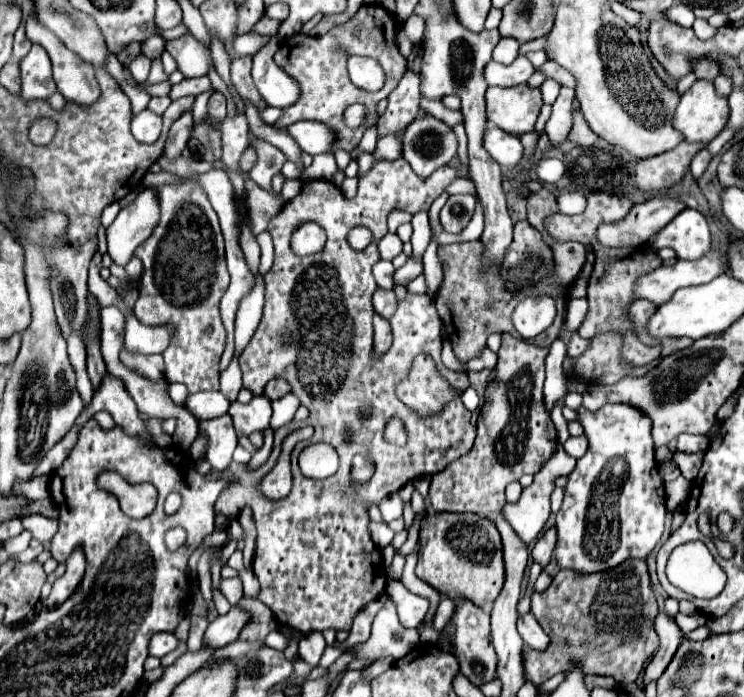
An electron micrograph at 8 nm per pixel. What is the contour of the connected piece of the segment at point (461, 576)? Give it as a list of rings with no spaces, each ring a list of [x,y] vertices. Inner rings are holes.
[[[435,512],[423,518],[421,522],[421,552],[417,562],[417,576],[439,590],[443,596],[463,594],[477,606],[485,602],[493,602],[505,582],[505,562],[503,562],[503,546],[501,536],[489,518],[477,516],[475,522],[467,522],[457,516],[469,514],[453,514],[453,512]]]

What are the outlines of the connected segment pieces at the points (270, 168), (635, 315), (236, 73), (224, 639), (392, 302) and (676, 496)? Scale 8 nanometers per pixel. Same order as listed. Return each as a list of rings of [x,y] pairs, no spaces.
[[[253,138],[253,140],[251,140],[251,146],[255,148],[259,160],[257,160],[257,164],[253,166],[253,170],[249,172],[249,176],[251,176],[251,180],[253,180],[255,184],[259,184],[259,186],[265,188],[267,192],[275,194],[273,188],[271,188],[271,178],[273,178],[275,174],[279,174],[283,162],[285,162],[287,158],[283,156],[283,152],[281,152],[279,148],[271,146],[271,144],[265,142],[265,140],[255,140],[255,138]]]
[[[635,300],[631,304],[631,318],[635,322],[635,328],[637,326],[647,326],[647,322],[655,314],[655,310],[657,310],[655,304],[651,304],[647,300]]]
[[[251,56],[235,58],[231,62],[231,82],[239,90],[241,98],[255,102],[257,108],[265,108],[265,102],[259,98],[259,92],[255,90],[255,84],[251,80]]]
[[[233,606],[225,616],[219,616],[217,620],[213,620],[209,624],[209,628],[205,630],[205,636],[203,636],[203,646],[223,648],[223,646],[235,642],[239,636],[239,630],[245,626],[245,620],[247,620],[247,614],[243,614],[243,610]]]
[[[383,288],[375,290],[373,308],[377,314],[381,314],[383,318],[391,318],[395,312],[395,306],[397,306],[397,298],[395,298],[393,290],[383,290]]]
[[[679,476],[673,482],[665,484],[665,492],[667,492],[667,512],[675,512],[675,508],[689,496],[691,490],[691,482],[685,480],[683,476]]]

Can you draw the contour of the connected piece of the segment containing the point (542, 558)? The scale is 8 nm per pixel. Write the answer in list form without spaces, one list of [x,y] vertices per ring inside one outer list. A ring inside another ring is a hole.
[[[555,528],[545,530],[545,532],[539,536],[539,540],[535,542],[535,546],[533,546],[533,552],[531,552],[533,560],[537,560],[541,566],[547,566],[547,562],[549,562],[551,556],[553,556],[555,542],[557,542],[557,530],[555,530]]]

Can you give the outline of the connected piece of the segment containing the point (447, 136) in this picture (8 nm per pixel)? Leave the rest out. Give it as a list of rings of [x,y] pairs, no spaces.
[[[427,114],[421,120],[415,120],[403,138],[403,158],[411,164],[413,172],[419,178],[431,176],[437,168],[449,164],[457,152],[457,138],[453,130]]]

